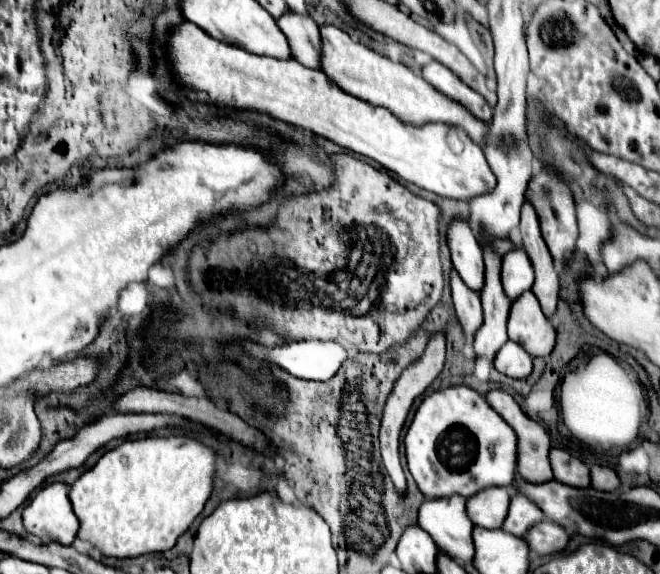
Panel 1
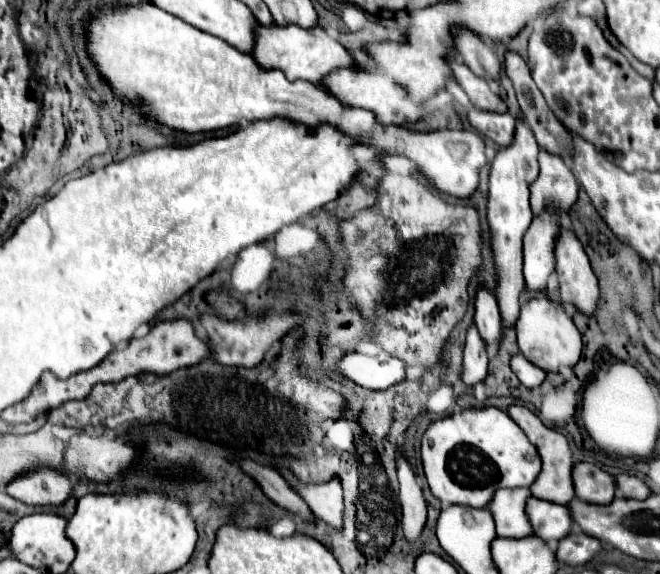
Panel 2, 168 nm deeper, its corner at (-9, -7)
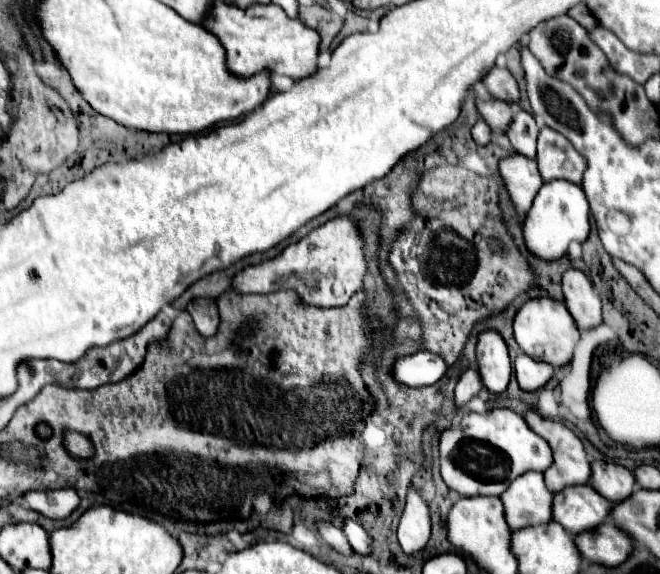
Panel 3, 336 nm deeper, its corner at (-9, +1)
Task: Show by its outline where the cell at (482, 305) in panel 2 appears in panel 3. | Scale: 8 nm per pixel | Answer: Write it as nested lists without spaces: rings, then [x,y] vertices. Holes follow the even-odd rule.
[[[494,328],[478,334],[476,356],[482,384],[490,392],[504,392],[512,374],[512,364],[508,356],[508,346]]]

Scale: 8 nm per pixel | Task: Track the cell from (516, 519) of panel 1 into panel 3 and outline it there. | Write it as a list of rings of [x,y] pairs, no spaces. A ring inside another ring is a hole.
[[[590,484],[570,486],[554,494],[552,520],[558,522],[570,536],[596,528],[610,510],[610,502],[598,496]]]

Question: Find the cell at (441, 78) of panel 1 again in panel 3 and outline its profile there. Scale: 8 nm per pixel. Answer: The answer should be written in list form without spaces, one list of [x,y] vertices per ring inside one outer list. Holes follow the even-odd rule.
[[[520,110],[514,120],[510,122],[508,130],[506,130],[506,136],[510,138],[512,146],[516,152],[520,154],[526,154],[530,158],[536,156],[536,138],[538,138],[538,126],[534,122],[534,118]]]

